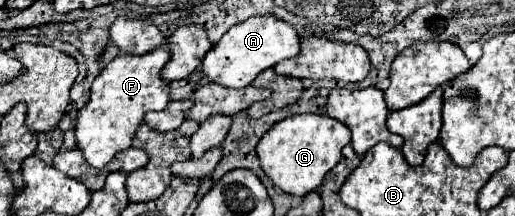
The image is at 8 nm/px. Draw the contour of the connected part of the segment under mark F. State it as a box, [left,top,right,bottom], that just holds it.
[76,47,170,167]

